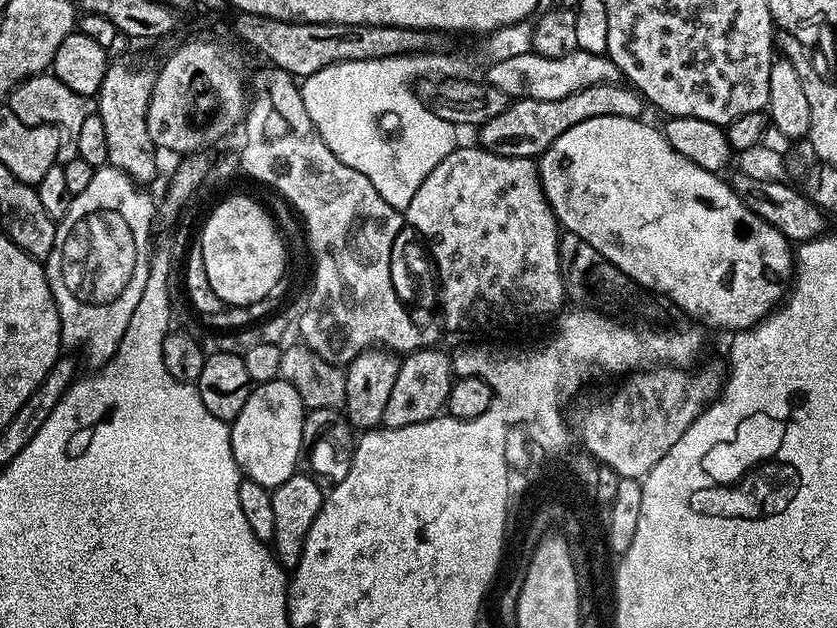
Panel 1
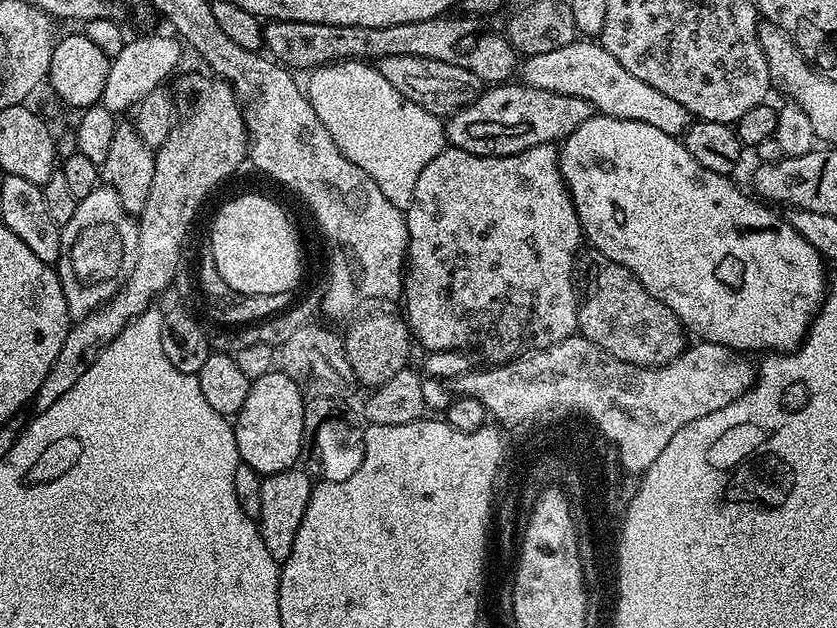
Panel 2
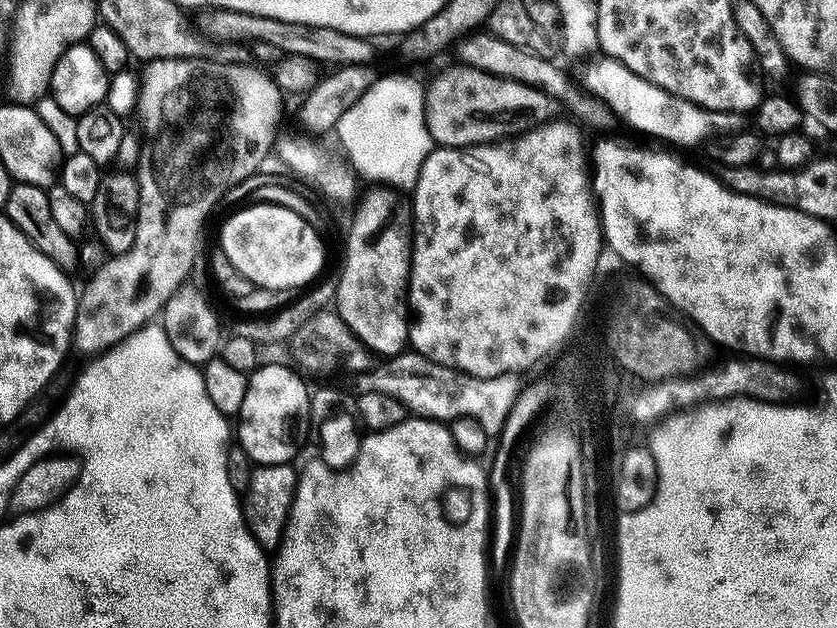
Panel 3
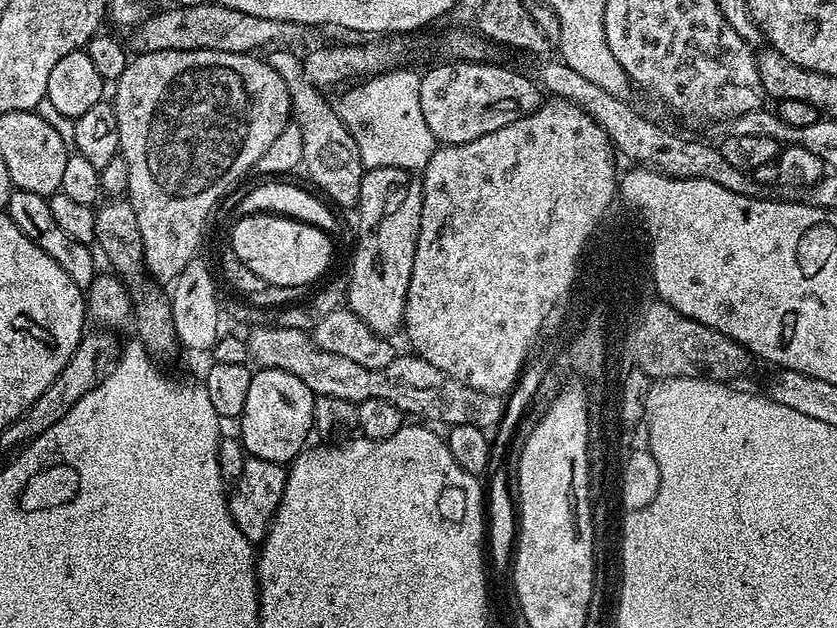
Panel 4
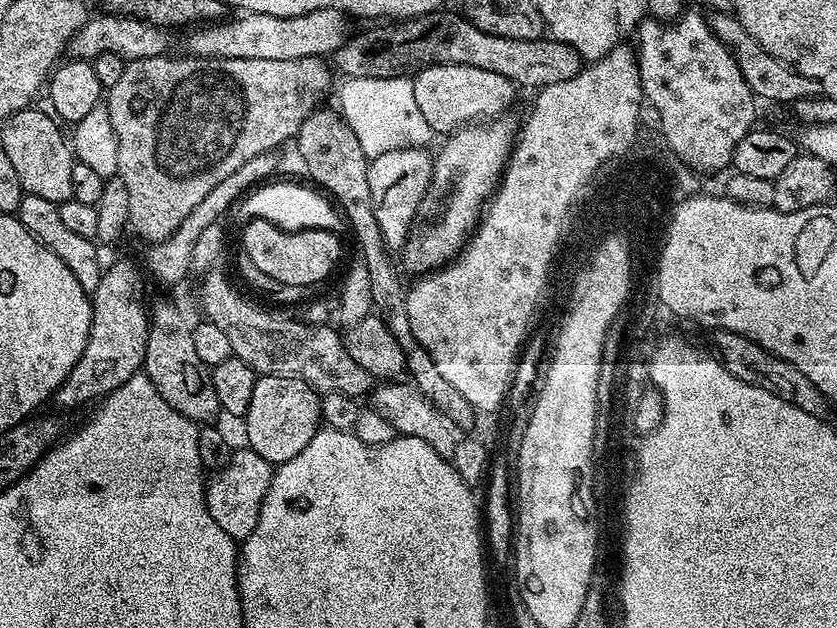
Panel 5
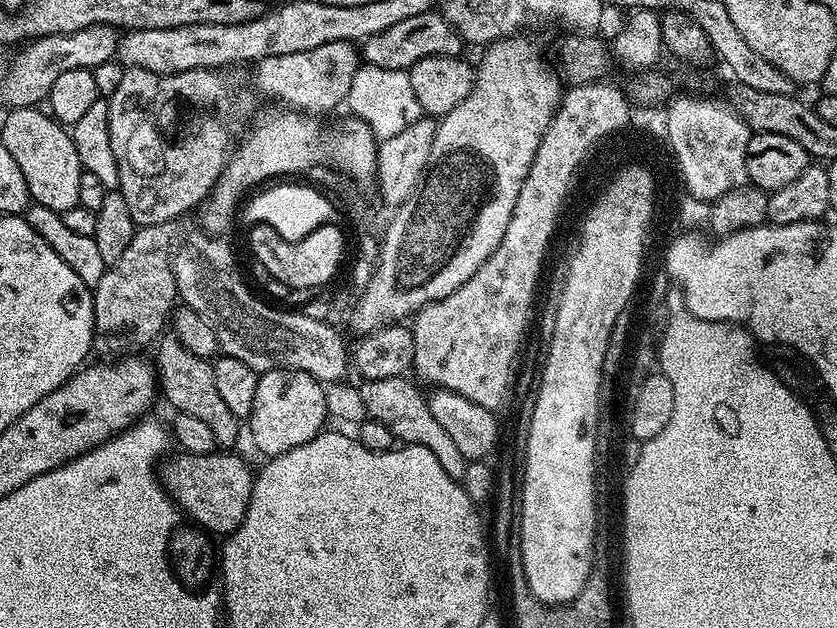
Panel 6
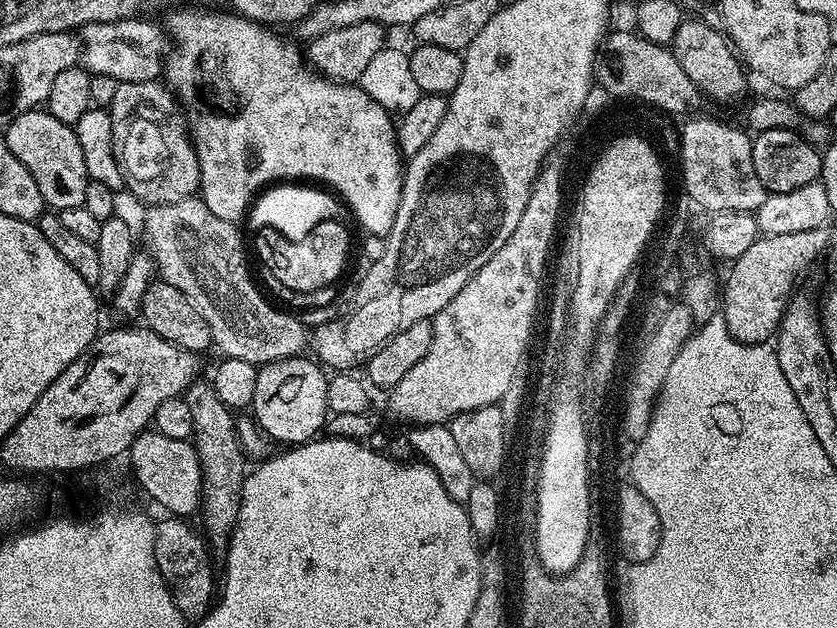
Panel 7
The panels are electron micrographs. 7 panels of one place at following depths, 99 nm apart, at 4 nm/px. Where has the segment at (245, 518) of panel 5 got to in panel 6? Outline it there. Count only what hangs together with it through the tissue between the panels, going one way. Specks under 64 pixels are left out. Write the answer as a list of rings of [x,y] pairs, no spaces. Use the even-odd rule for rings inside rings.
[[[180,450],[177,453],[177,456],[169,455],[158,468],[160,481],[168,495],[185,517],[192,516],[193,525],[199,526],[205,533],[217,532],[220,538],[229,537],[246,518],[252,494],[254,468],[242,457],[235,456],[232,450],[220,450],[210,454]]]

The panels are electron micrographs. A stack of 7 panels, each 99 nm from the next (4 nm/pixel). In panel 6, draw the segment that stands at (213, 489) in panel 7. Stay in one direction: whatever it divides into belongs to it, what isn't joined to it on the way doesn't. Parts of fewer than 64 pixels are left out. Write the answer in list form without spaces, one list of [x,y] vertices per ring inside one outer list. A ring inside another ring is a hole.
[[[172,334],[165,335],[155,348],[154,367],[158,388],[162,396],[168,399],[172,410],[194,414],[194,418],[199,418],[200,421],[206,422],[206,426],[210,426],[217,445],[232,446],[240,436],[242,420],[226,407],[226,401],[219,396],[211,363],[203,356],[190,354],[190,350],[186,350],[186,346],[182,346],[182,342],[178,342]]]

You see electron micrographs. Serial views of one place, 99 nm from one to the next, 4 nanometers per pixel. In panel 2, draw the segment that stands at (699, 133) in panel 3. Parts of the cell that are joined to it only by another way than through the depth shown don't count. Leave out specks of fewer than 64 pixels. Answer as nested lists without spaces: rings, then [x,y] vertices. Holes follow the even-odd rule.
[[[578,38],[570,46],[561,46],[558,50],[550,50],[550,54],[534,54],[527,57],[522,64],[523,83],[550,90],[554,94],[570,94],[574,98],[586,98],[597,113],[623,120],[646,122],[646,126],[654,126],[677,138],[687,132],[690,117],[682,102],[674,102],[662,90],[654,90],[642,78],[634,78],[614,54],[604,49],[603,44],[592,38]]]

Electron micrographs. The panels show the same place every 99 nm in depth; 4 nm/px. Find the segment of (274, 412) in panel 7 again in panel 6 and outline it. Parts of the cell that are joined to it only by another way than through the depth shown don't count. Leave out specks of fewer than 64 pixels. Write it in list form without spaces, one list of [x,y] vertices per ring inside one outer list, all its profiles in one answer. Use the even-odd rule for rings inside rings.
[[[279,368],[260,373],[258,394],[254,394],[254,410],[250,417],[252,440],[257,450],[271,458],[320,435],[325,427],[324,420],[329,419],[324,389],[325,385],[302,370]]]

